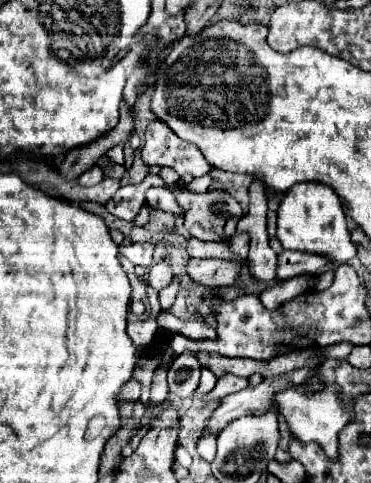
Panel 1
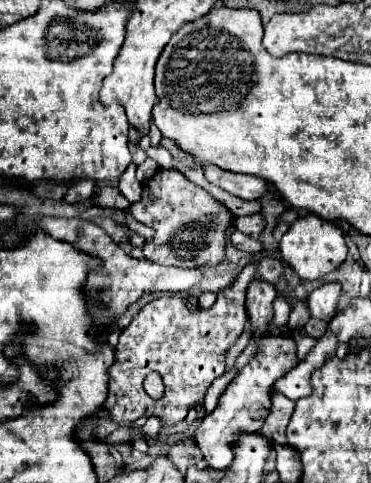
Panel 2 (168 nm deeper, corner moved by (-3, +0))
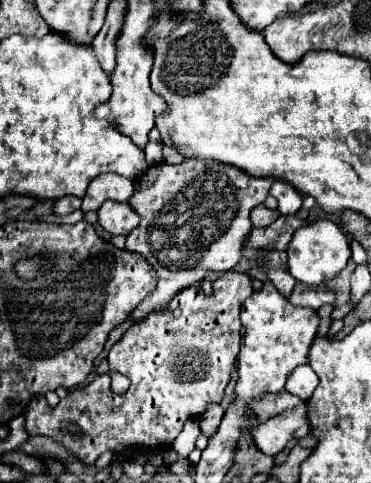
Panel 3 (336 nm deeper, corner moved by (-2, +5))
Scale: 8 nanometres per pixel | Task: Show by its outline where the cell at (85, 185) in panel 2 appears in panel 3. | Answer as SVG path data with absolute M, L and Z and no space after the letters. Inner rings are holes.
M69 195L69 197L63 197L63 199L55 201L55 205L53 205L53 213L55 213L55 215L67 215L67 213L79 209L79 207L81 207L81 199Z

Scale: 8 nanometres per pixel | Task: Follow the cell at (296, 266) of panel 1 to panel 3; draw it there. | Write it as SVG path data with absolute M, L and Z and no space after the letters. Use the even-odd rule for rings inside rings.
M229 271L229 273L223 273L219 279L213 281L213 295L211 295L211 297L205 297L205 295L203 295L203 289L201 289L199 285L193 285L193 287L189 287L189 289L183 289L181 295L175 295L175 297L173 297L173 301L169 303L167 311L163 311L163 313L151 313L145 321L141 321L141 323L137 323L137 325L131 325L131 327L127 329L127 333L121 337L121 341L111 347L111 351L109 351L109 355L107 355L109 373L121 373L121 375L129 377L129 381L131 381L131 387L129 387L129 391L127 391L125 395L115 395L115 393L111 391L111 387L109 387L109 385L111 385L111 375L109 375L109 373L103 373L103 375L95 377L95 381L89 383L89 385L83 387L83 389L77 389L77 391L67 393L67 397L61 399L55 409L47 407L43 395L35 395L35 397L33 397L33 403L29 403L29 407L27 407L27 411L25 411L25 431L27 431L29 435L45 435L45 437L51 437L51 439L59 441L61 445L65 445L65 447L69 449L69 453L71 453L73 457L77 457L81 463L85 463L85 465L89 465L89 467L95 465L97 457L99 457L101 453L105 453L105 451L111 451L111 453L117 455L117 457L125 457L125 455L133 453L135 449L143 449L143 447L145 447L145 449L171 447L173 441L175 441L175 437L181 433L181 429L183 429L183 425L185 425L187 419L191 419L191 417L201 417L201 415L207 411L209 405L223 401L225 387L227 387L227 383L231 381L231 371L233 371L235 361L237 361L237 355L239 355L239 343L241 343L239 309L241 309L241 303L243 303L251 293L253 293L253 289L251 289L251 277L249 277L249 275L243 275L243 273L231 273L231 271ZM71 423L79 427L79 435L71 435L71 433L67 431L67 425L71 425Z

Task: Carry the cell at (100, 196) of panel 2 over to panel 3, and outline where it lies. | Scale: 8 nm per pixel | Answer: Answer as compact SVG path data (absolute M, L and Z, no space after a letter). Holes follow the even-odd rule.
M103 173L89 183L87 195L83 197L81 211L83 213L97 211L103 205L103 201L107 201L107 199L123 203L133 195L133 191L135 191L133 179L117 175L117 173Z

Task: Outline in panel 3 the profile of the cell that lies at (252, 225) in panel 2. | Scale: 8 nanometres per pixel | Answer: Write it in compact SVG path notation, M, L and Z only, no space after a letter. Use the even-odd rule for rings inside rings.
M257 205L253 211L251 211L251 221L253 221L253 227L269 227L281 213L277 209L267 209L265 205Z

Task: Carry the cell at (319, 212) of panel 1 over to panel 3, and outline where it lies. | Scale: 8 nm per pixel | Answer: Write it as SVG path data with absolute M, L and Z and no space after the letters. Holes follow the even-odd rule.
M319 219L315 223L309 223L295 231L295 235L289 243L289 249L287 249L287 257L289 257L287 259L289 273L299 283L319 285L323 281L333 279L335 275L339 275L345 269L345 265L351 257L351 247L349 247L347 235L343 233L343 229L339 225L335 225L333 221L327 221L327 219Z

